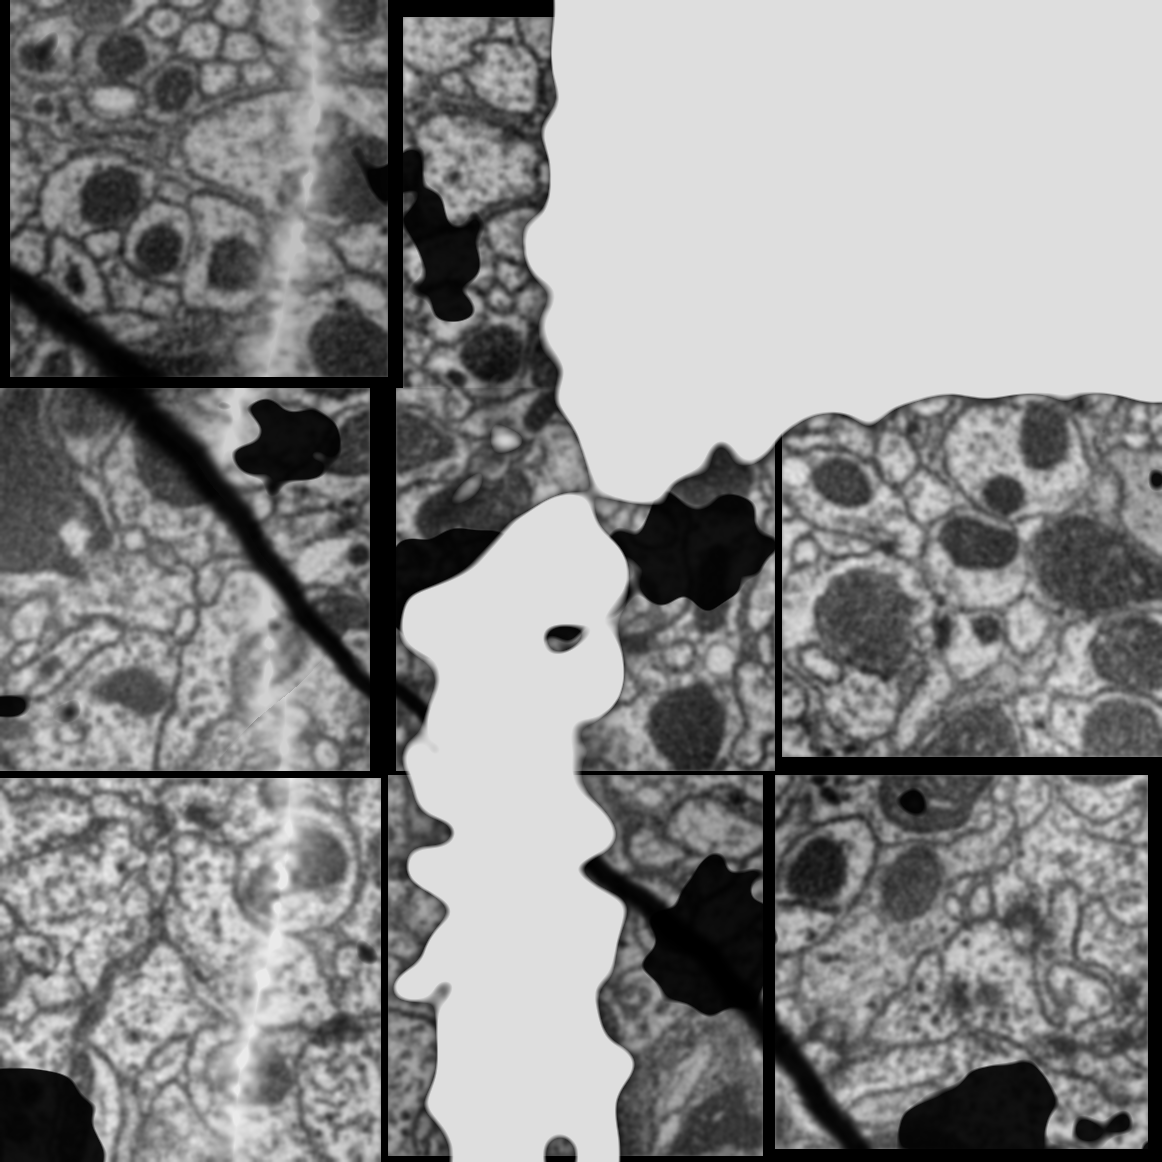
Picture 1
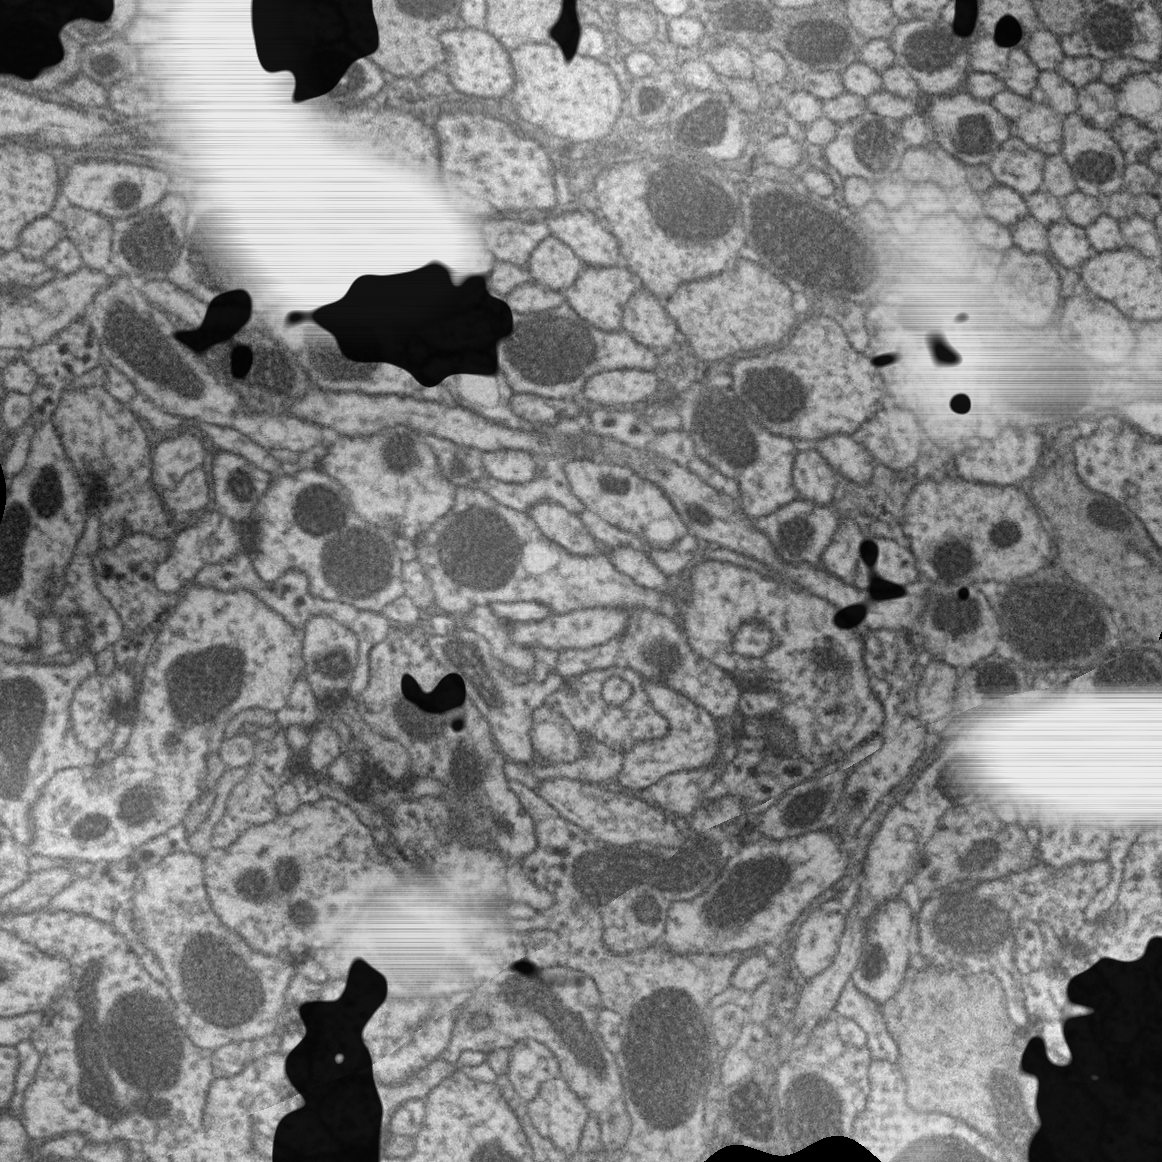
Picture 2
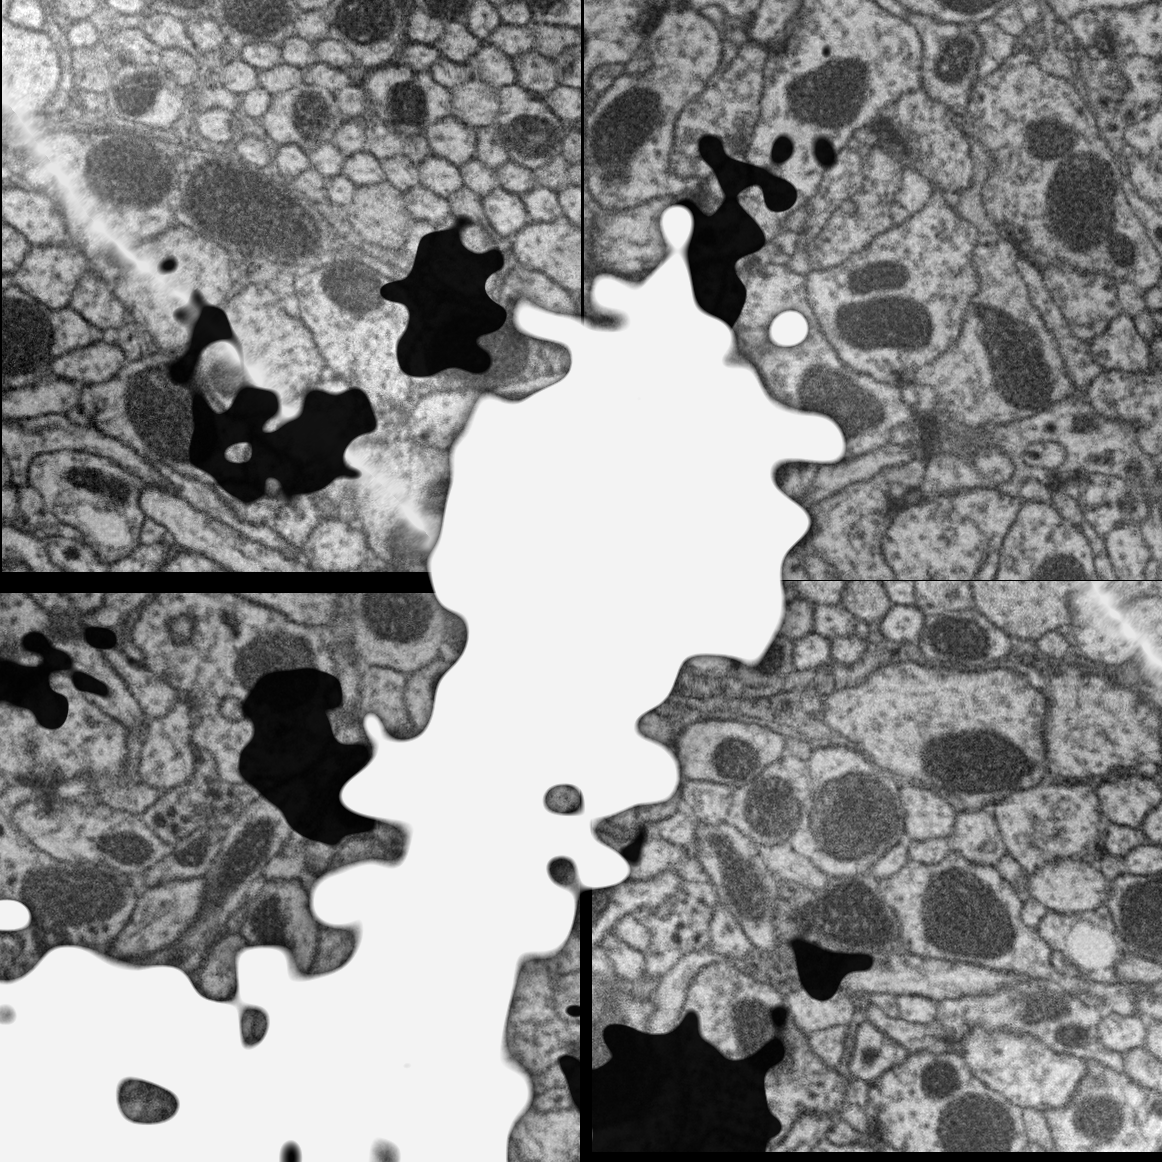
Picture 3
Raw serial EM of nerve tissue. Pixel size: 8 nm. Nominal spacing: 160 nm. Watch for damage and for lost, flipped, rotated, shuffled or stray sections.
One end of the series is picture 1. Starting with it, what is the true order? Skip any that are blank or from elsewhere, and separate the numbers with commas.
1, 3, 2

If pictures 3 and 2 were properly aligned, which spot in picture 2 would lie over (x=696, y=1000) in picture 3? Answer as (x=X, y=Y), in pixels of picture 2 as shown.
(x=76, y=432)

